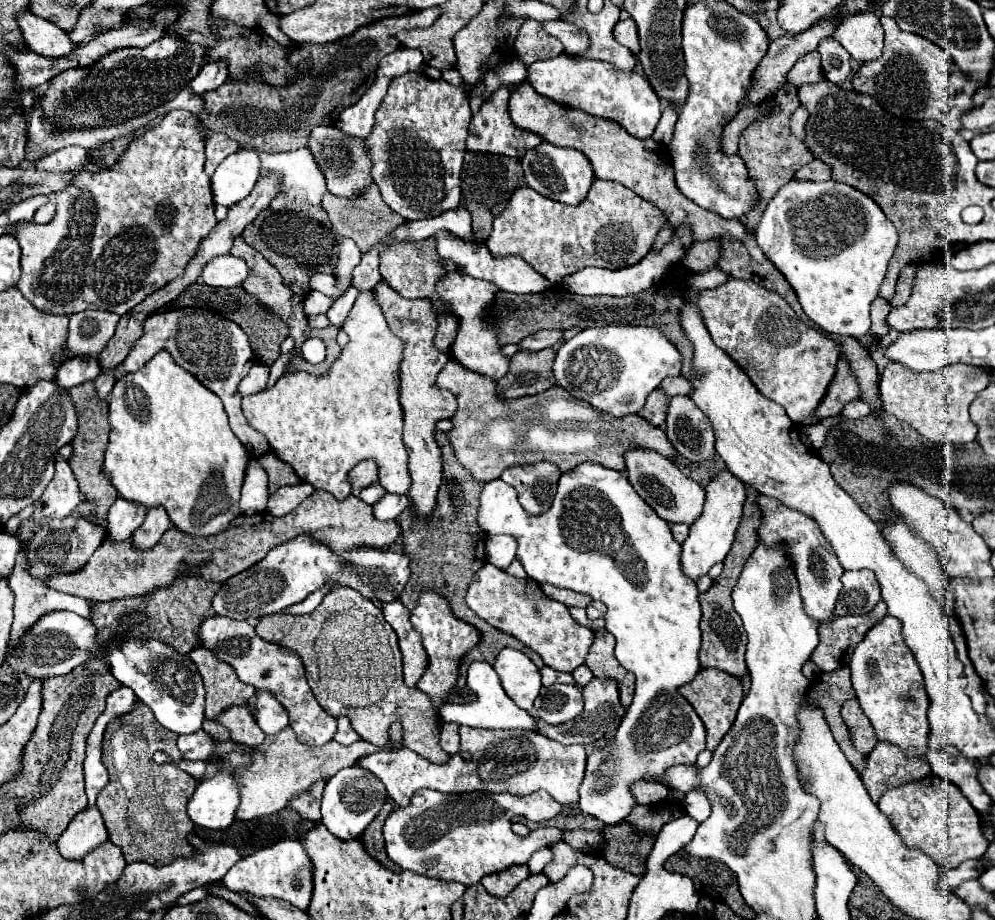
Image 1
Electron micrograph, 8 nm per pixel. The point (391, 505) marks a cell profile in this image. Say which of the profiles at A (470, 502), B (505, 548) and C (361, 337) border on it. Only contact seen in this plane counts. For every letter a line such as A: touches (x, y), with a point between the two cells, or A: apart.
A: touches (401, 512)
B: apart
C: touches (396, 493)

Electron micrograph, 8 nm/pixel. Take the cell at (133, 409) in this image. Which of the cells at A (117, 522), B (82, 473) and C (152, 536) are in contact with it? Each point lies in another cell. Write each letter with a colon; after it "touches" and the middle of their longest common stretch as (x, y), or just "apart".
A: touches (134, 501)
B: touches (104, 453)
C: touches (166, 512)

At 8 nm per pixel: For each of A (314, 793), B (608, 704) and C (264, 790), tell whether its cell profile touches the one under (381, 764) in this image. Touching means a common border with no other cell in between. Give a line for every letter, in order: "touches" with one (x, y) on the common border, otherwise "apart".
A: apart
B: touches (560, 742)
C: touches (377, 752)

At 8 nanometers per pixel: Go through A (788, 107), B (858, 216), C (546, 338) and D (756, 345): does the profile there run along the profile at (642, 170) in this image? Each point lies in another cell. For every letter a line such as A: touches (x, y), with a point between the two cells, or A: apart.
A: touches (745, 227)
B: touches (784, 278)
C: apart
D: touches (780, 296)

